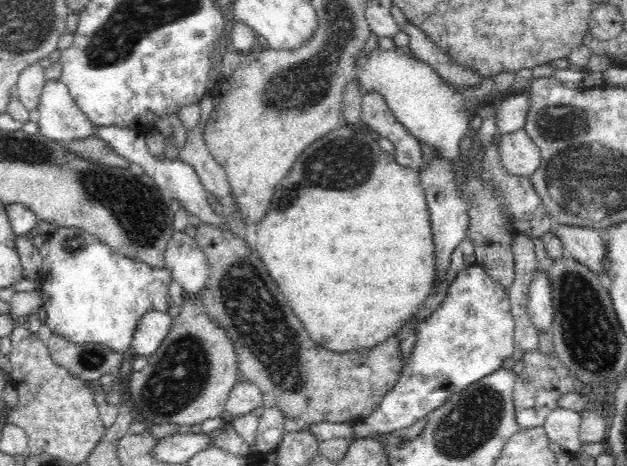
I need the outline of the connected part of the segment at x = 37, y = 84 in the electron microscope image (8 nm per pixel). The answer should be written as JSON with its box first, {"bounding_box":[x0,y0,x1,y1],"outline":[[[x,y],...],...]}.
{"bounding_box":[16,63,47,115],"outline":[[[38,63],[26,67],[19,75],[16,85],[19,101],[26,107],[26,110],[30,111],[33,115],[36,115],[36,110],[40,104],[46,82],[47,79],[44,76],[44,68]]]}

